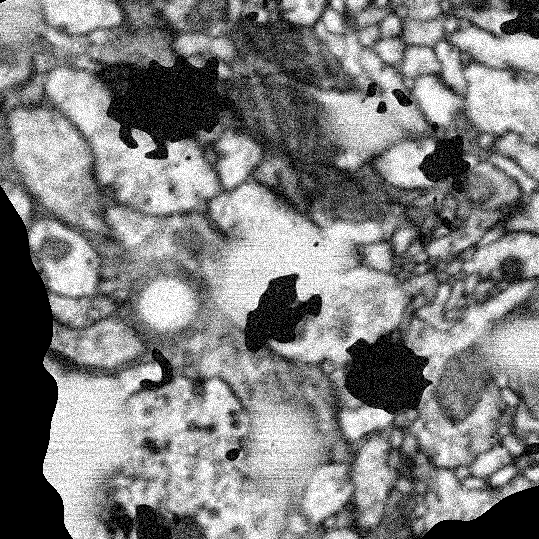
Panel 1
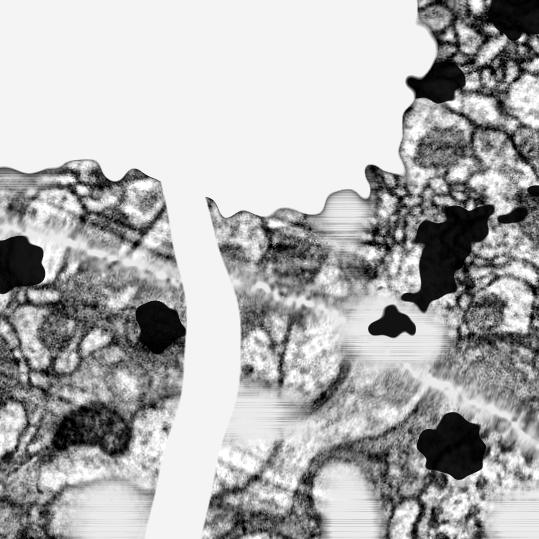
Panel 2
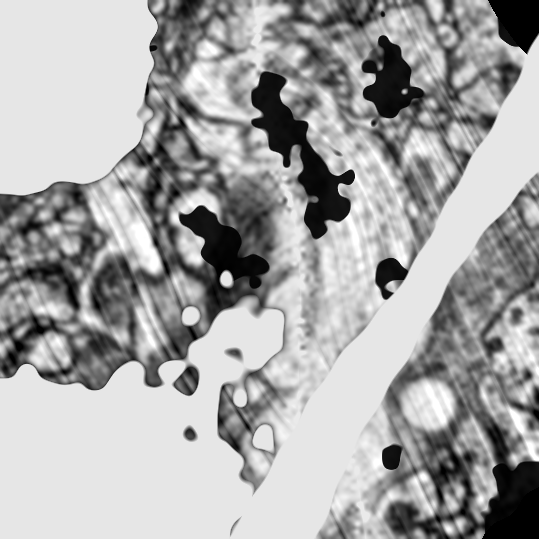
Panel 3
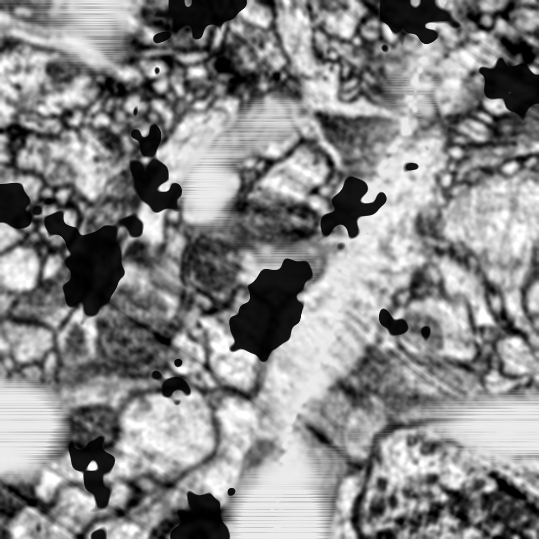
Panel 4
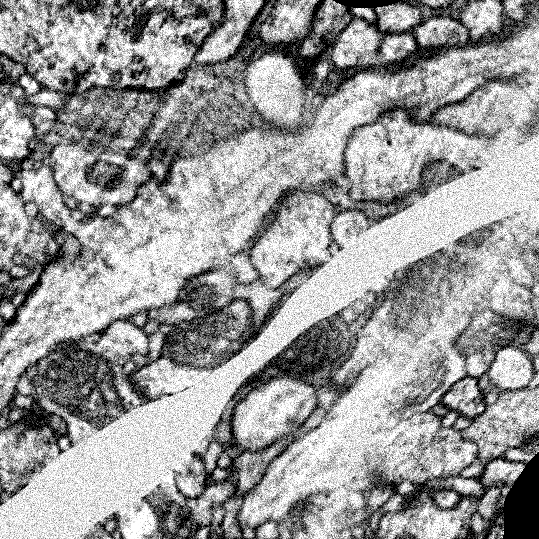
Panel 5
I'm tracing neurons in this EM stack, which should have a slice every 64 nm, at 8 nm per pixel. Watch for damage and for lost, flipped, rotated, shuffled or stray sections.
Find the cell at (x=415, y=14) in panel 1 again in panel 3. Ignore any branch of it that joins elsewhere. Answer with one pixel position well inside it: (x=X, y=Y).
(x=19, y=216)

